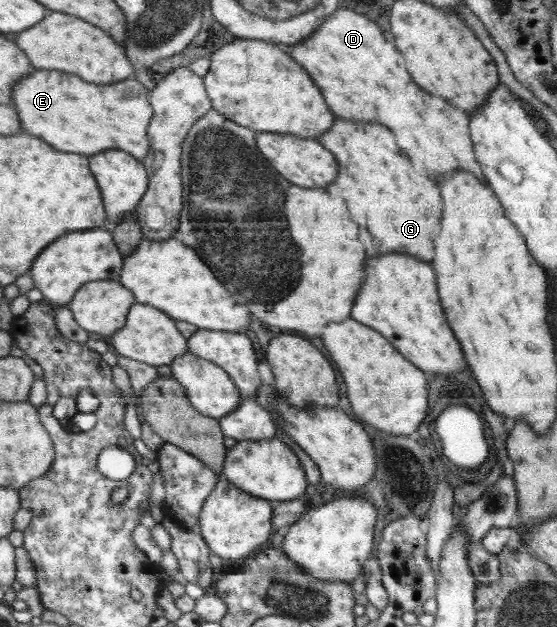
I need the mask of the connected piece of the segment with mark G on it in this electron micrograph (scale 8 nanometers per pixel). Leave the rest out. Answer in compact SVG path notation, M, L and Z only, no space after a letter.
M336 118L336 126L332 132L324 132L320 136L324 140L324 148L332 148L336 156L340 156L340 180L328 186L328 192L338 194L352 204L352 220L360 224L360 236L364 236L364 248L368 248L368 256L386 254L386 252L408 252L422 260L432 260L434 256L434 238L440 232L440 218L442 218L442 196L440 188L428 180L426 176L414 174L408 156L398 148L394 134L384 124L370 124L370 122L350 122Z

